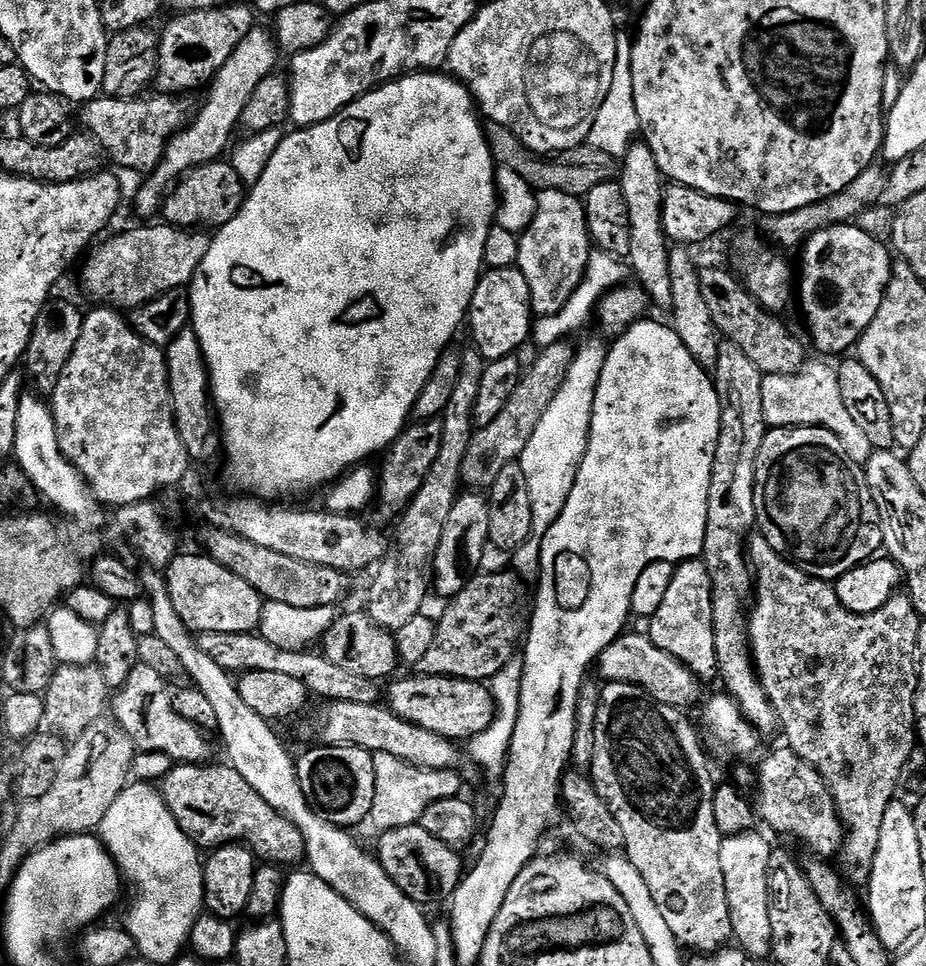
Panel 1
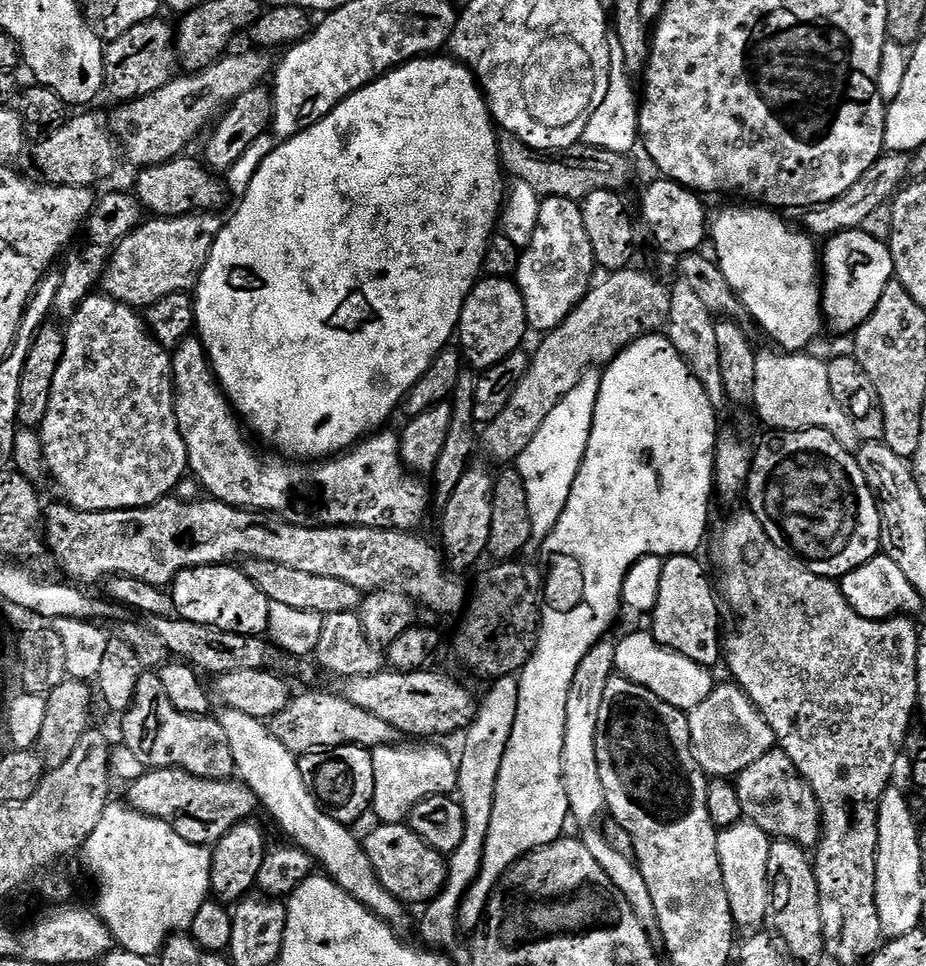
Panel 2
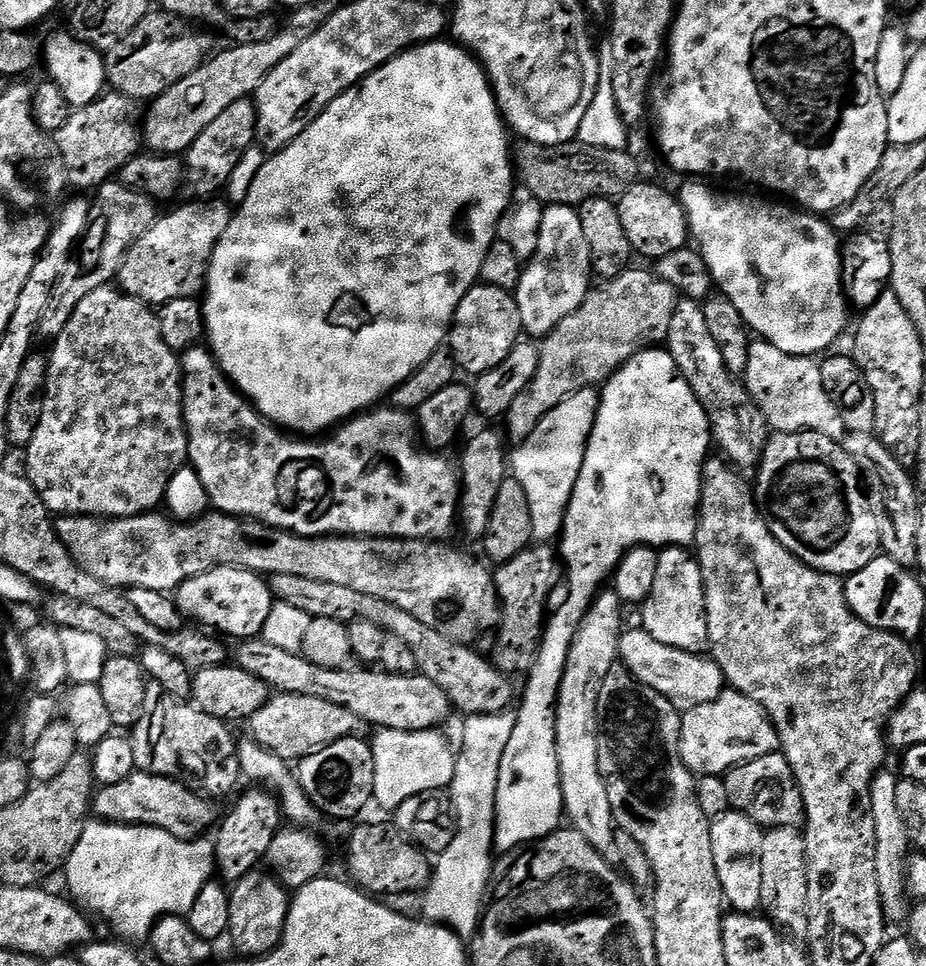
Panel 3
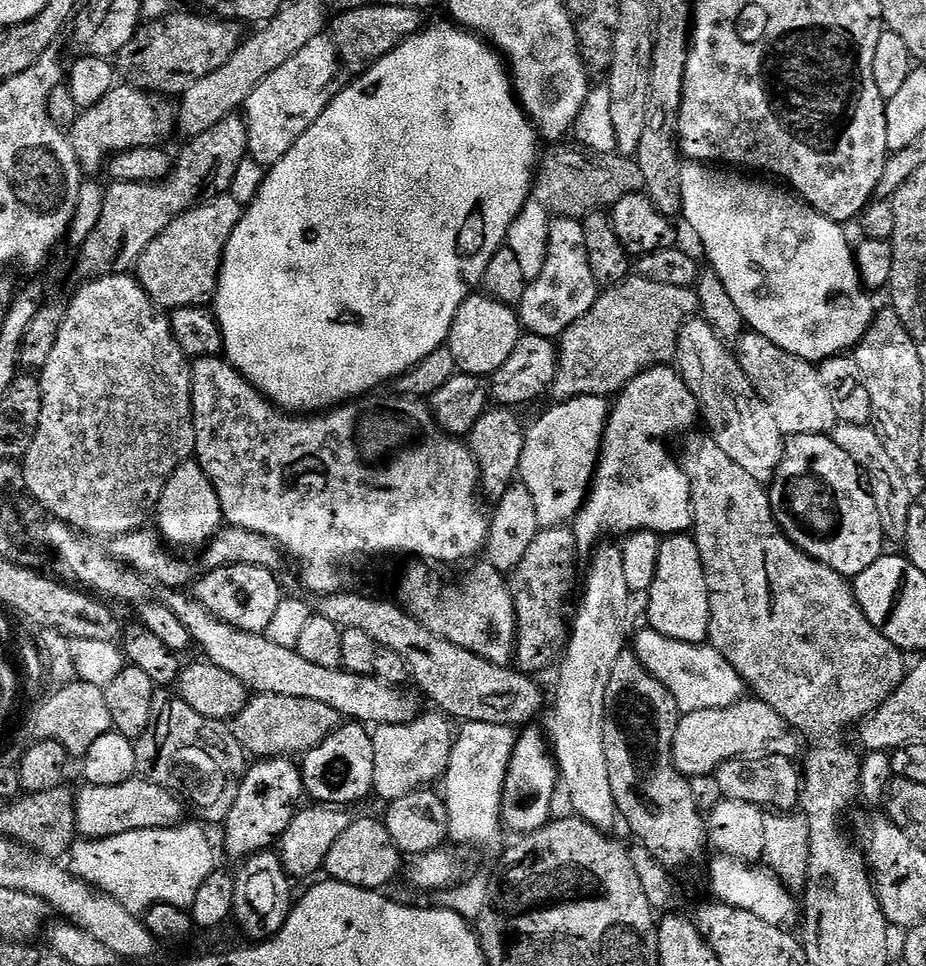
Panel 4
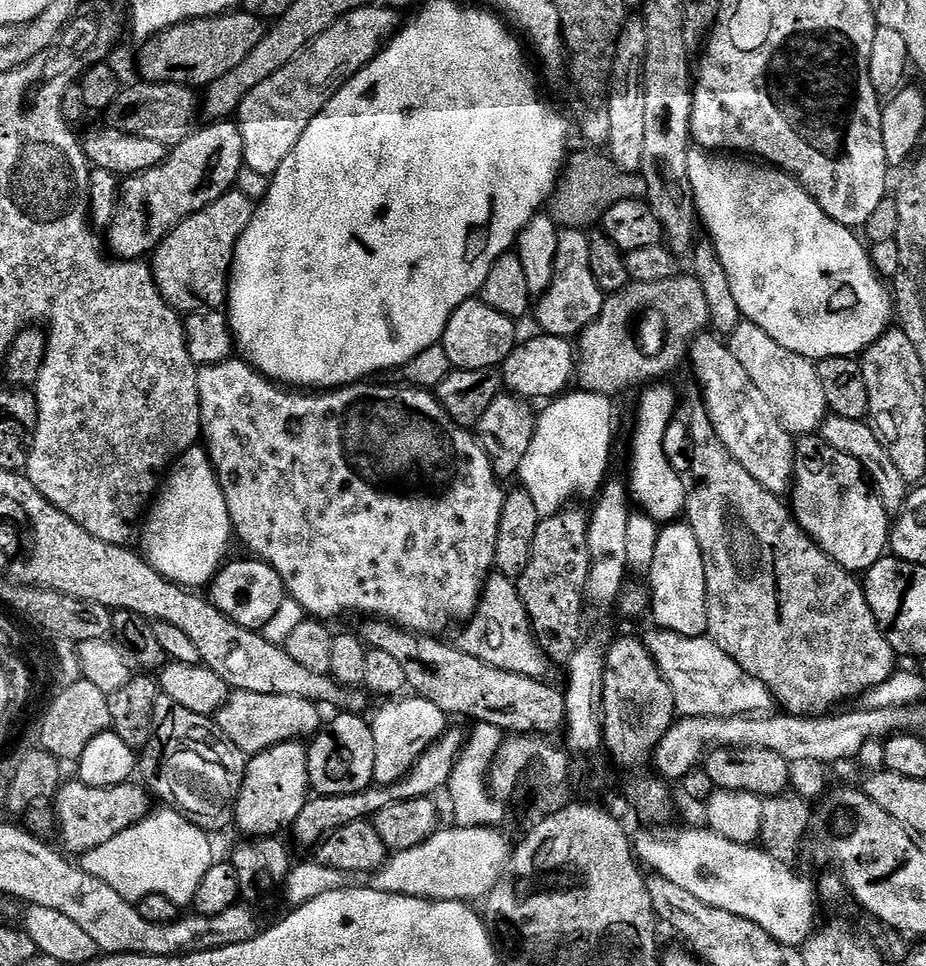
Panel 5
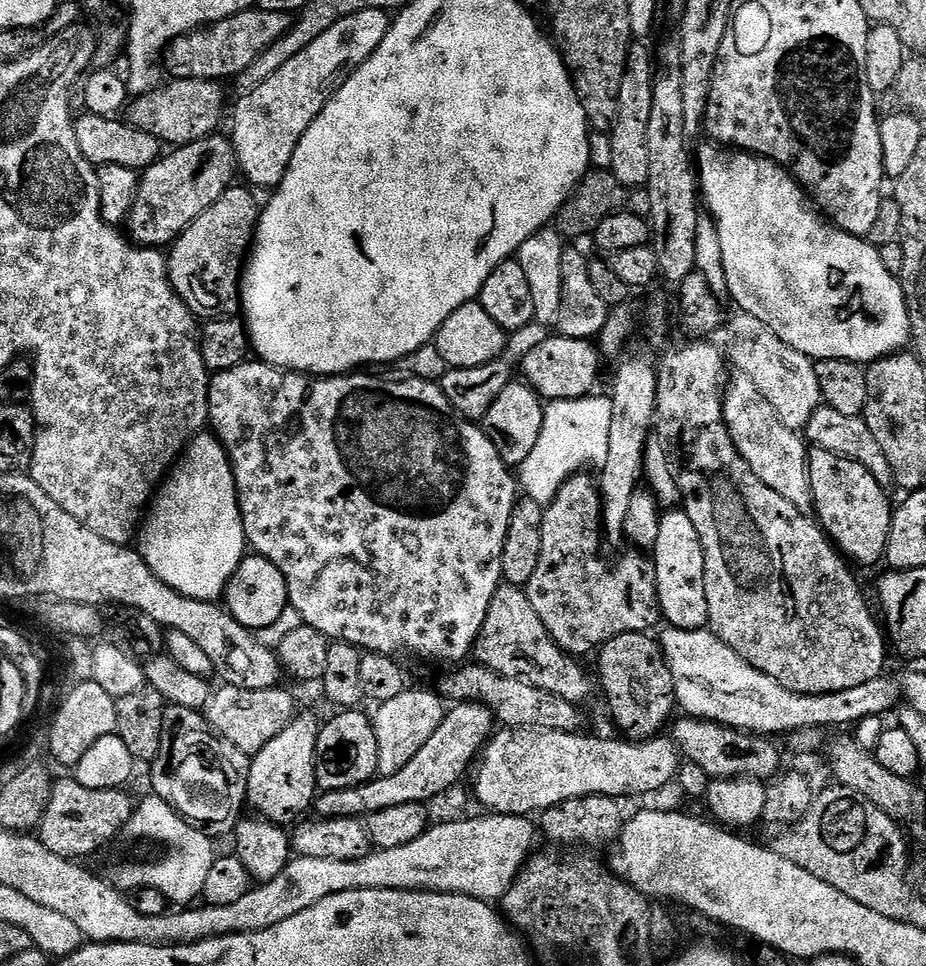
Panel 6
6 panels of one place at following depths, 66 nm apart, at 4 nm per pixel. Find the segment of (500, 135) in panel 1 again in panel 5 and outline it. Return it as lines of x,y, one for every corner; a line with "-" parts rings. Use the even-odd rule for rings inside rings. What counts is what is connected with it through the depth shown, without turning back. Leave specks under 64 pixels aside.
580,152
575,156
576,153
567,161
552,192
552,199
546,205
547,215
551,216
561,229
591,229
603,221
610,206
618,206
618,202
623,200
644,200
647,197
643,175
623,172
611,156
595,156
592,152

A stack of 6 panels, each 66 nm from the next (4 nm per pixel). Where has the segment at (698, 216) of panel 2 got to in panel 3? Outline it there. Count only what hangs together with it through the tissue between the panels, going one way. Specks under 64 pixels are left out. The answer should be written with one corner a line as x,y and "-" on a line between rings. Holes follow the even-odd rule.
638,182
622,193
618,197
616,209
618,218
622,218
622,226
633,253
637,257
645,256
649,262
655,262
666,254
674,254
674,250
689,247
688,212
675,191
667,192
660,184
644,183

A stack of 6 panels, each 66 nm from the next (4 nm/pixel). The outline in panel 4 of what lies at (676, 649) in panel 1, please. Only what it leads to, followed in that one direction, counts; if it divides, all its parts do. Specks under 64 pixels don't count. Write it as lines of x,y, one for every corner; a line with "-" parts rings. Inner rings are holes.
691,535
665,536
661,539
658,550
658,574
654,574
654,582
646,593
646,600
647,627
678,642
703,644
708,640
710,598
702,566
702,554
698,554
698,546

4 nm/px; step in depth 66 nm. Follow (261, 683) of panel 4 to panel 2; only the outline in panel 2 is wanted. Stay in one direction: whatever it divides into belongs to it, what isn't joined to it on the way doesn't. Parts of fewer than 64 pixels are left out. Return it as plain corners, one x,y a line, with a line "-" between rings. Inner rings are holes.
385,670
378,674
350,676
343,681
342,695
354,706
370,710
390,722
397,734
404,738
436,738
448,736
451,732
463,733
468,725
476,719
477,701
456,680
443,676
440,672
394,672

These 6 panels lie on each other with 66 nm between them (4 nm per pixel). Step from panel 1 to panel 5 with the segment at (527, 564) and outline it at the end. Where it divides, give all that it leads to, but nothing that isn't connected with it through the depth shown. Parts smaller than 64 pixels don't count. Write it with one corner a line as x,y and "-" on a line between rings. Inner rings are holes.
572,390
553,399
545,407
549,408
539,413
530,450
526,450
526,458
522,458
518,480
530,498
534,498
534,506
541,518
553,516
569,507
575,496
595,497
604,487
609,475
608,459
612,456
612,404
613,401
602,394

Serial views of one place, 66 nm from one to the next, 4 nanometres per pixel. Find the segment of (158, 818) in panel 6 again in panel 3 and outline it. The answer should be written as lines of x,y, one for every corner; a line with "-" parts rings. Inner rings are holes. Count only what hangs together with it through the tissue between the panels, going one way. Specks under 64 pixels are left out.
96,820
82,830
78,846
74,846
64,864
62,877
68,883
67,895
81,909
97,912
112,924
117,937
136,942
132,940
147,941
152,935
152,928
163,916
187,917
190,906
194,906
194,898
202,894
202,886
213,879
215,866
216,845
211,839
201,838
195,842
179,840
166,830
148,828
144,824
109,824

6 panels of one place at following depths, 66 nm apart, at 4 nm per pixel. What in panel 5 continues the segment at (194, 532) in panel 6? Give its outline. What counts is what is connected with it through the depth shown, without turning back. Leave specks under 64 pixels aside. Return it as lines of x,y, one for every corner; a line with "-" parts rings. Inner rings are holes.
207,448
186,450
168,469
154,503
147,509
139,536
142,555
158,574
189,590
211,585
229,555
228,543
233,543
234,533
220,475
214,470

